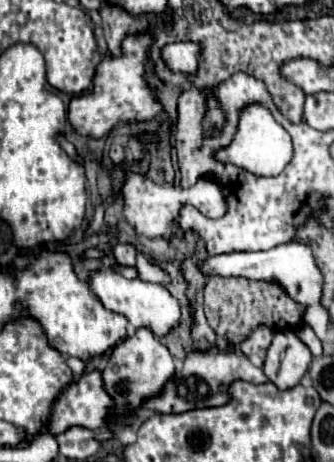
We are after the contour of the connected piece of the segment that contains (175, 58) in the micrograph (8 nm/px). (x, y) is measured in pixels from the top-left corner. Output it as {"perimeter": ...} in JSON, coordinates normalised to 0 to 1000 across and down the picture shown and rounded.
{"perimeter":[[[518,91],[482,108],[482,130],[512,156],[590,160],[602,113],[608,104],[596,91]]]}

